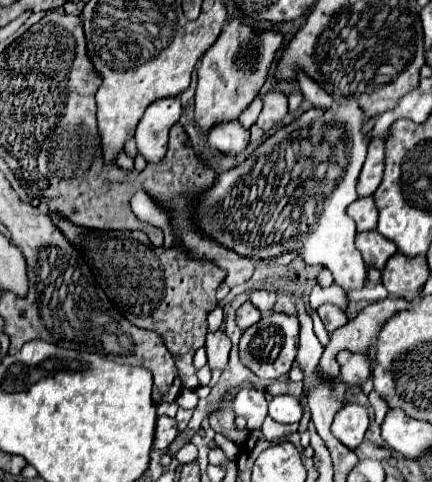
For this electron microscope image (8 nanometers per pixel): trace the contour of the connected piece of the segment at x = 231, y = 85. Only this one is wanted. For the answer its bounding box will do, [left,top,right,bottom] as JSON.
[195,20,281,134]

